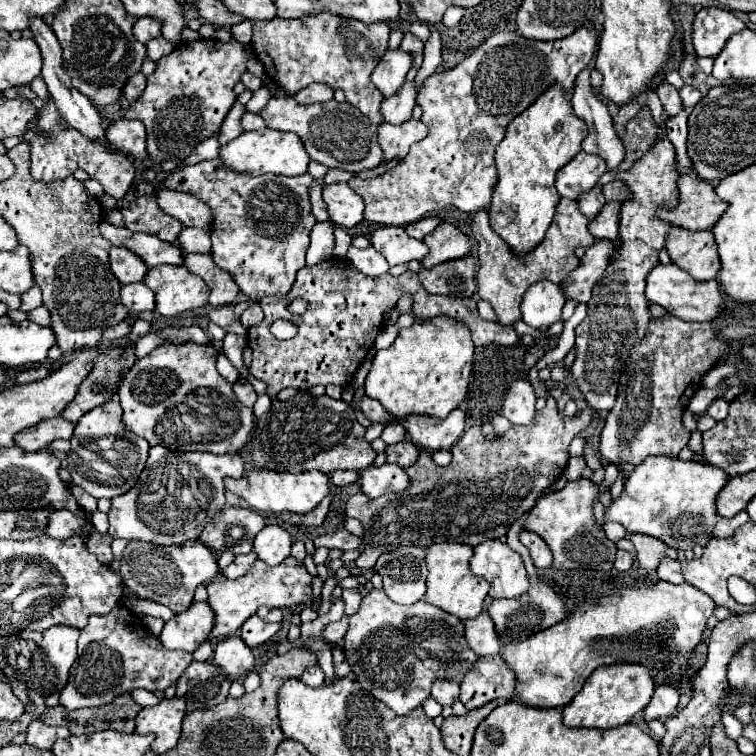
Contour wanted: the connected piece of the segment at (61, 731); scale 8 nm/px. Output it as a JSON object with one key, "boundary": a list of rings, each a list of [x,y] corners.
{"boundary":[[[41,719],[39,721],[33,721],[27,729],[27,743],[33,745],[33,747],[39,747],[39,749],[51,749],[51,745],[57,741],[57,739],[63,739],[63,737],[69,737],[69,729],[67,727],[51,727],[51,725],[45,725]]]}

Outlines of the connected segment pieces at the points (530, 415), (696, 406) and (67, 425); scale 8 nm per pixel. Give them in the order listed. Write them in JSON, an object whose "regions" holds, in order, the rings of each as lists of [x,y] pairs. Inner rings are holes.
{"regions":[[[[513,381],[501,409],[513,425],[533,425],[535,421],[535,391],[529,381]]],[[[701,389],[701,391],[697,391],[695,393],[695,397],[691,399],[691,403],[689,403],[689,411],[693,413],[693,415],[703,415],[705,411],[707,411],[707,407],[711,405],[711,401],[713,399],[717,399],[721,395],[721,391],[709,391],[709,389]]],[[[61,415],[55,419],[43,419],[39,425],[23,429],[15,443],[25,451],[41,451],[47,449],[55,439],[69,439],[73,435],[73,423],[65,421]]]]}

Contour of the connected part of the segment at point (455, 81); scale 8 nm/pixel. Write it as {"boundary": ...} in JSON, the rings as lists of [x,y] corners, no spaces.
{"boundary":[[[593,23],[577,29],[573,35],[557,41],[533,41],[525,39],[513,31],[499,31],[483,41],[469,57],[465,57],[457,67],[441,73],[433,73],[421,85],[417,93],[417,105],[423,109],[421,123],[429,129],[427,137],[415,143],[407,157],[391,171],[375,179],[351,179],[349,187],[357,191],[365,201],[365,221],[377,225],[397,225],[405,227],[423,219],[429,211],[443,207],[457,207],[465,213],[477,213],[489,209],[493,187],[497,183],[497,169],[493,163],[495,147],[503,141],[505,129],[513,117],[523,113],[541,93],[549,87],[559,85],[565,93],[571,93],[573,81],[595,57],[595,47],[599,41],[599,31]]]}

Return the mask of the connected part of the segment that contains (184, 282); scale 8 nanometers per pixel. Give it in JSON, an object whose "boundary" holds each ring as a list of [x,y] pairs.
{"boundary":[[[157,265],[149,269],[143,283],[153,289],[157,301],[155,311],[163,317],[199,309],[209,299],[207,283],[185,265]]]}

